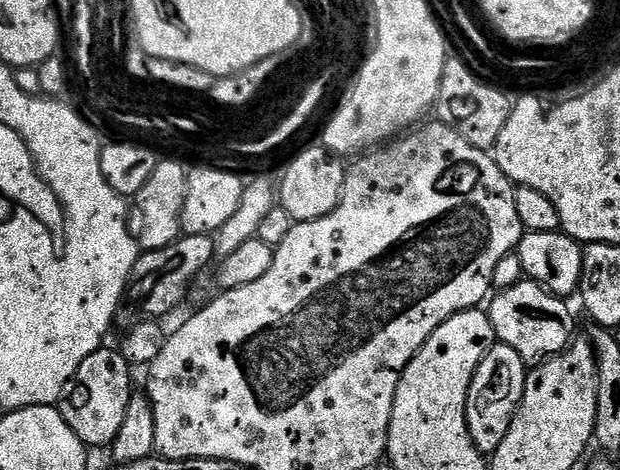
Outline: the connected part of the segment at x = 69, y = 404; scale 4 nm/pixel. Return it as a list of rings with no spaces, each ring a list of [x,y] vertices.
[[[103,347],[96,350],[76,371],[76,375],[64,387],[62,398],[56,402],[63,419],[87,447],[102,445],[108,447],[124,423],[124,411],[128,411],[130,394],[130,372],[132,366],[122,357],[117,348]]]

